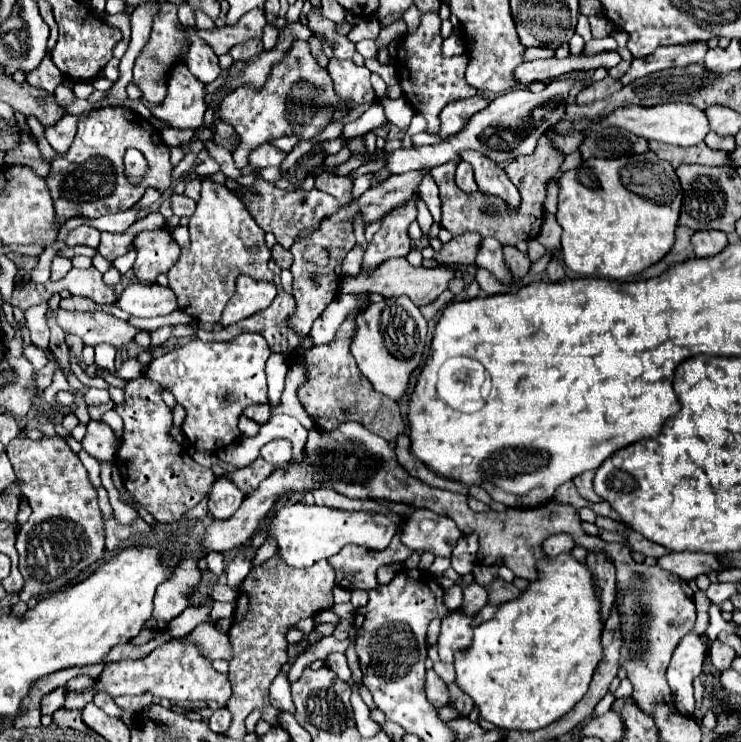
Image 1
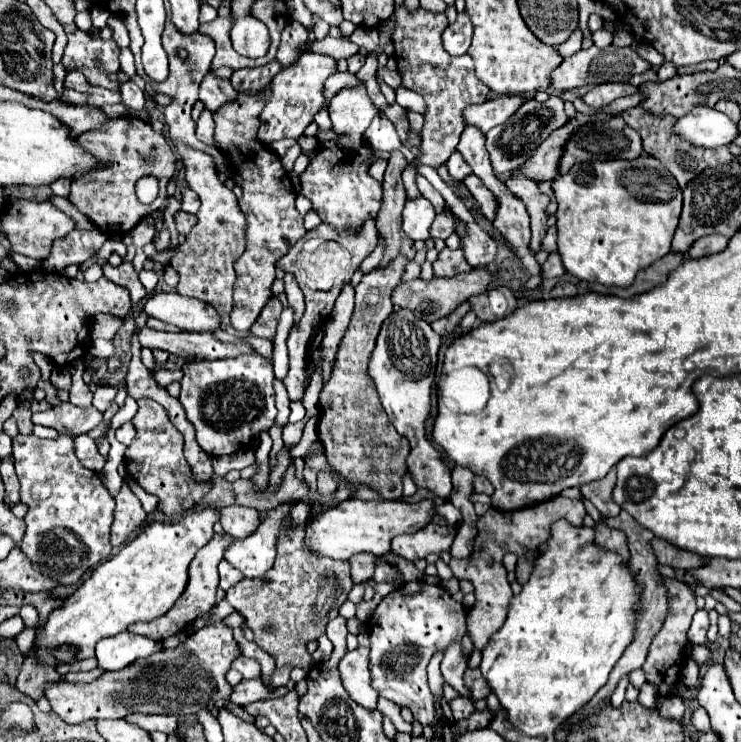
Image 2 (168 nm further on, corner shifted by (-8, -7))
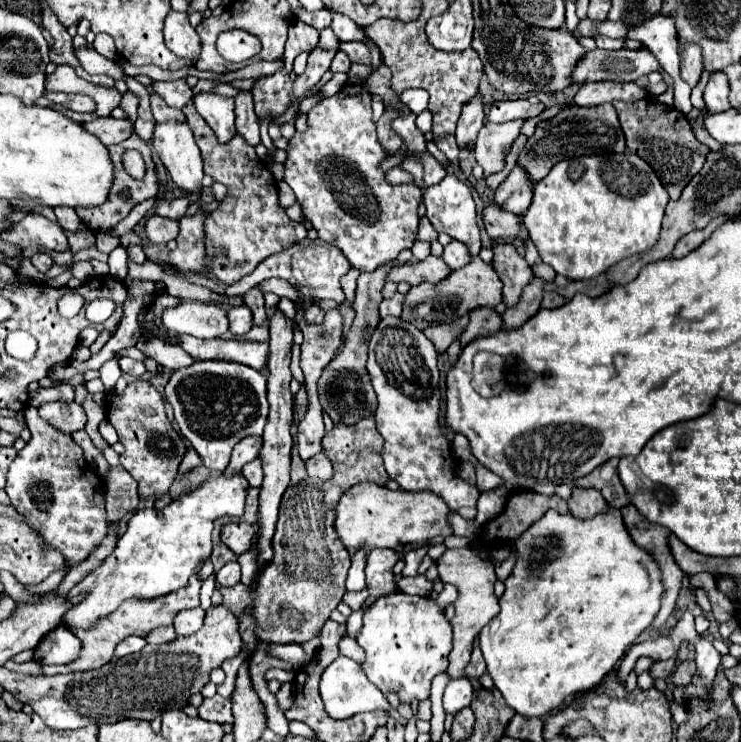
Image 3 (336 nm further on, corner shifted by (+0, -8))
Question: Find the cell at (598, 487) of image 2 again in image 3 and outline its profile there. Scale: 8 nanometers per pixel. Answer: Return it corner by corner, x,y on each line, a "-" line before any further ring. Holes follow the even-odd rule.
609,459
607,463
603,463
601,467
597,467
597,471
581,477
575,481
577,487
593,487
597,491
601,491
601,495
605,497
605,501
611,505
611,507
625,507
629,505
629,495
619,479
619,473
617,473
617,463
619,459

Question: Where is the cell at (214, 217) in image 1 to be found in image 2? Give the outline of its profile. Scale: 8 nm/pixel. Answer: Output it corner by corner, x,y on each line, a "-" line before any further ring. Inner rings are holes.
171,142
171,148
179,154
185,168
185,178
201,198
197,212
197,224
187,234
187,242
179,246
179,252
169,262
179,274
177,292
211,304
217,314
231,314
233,310
233,284
235,284
235,260
245,252
245,214
241,214
237,196
225,188
219,180
215,162
211,156
191,150
185,144

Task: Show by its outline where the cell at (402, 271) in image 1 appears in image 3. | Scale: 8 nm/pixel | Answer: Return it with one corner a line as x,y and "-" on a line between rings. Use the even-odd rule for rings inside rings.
471,257
471,261
457,269
451,271
447,279
441,283
421,283
417,287
411,287
411,291
405,297
403,303
403,315
401,319
413,323
417,329
425,329
431,325
443,325
443,323
453,323
459,317
481,309
481,307
495,307
501,303
501,279
495,273
491,263
481,261
481,257

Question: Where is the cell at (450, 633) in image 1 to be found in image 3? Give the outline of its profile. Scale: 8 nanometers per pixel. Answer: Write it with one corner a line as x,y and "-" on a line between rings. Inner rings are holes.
449,681
445,695
443,695
443,707
449,715
457,715
463,707
469,707
473,699
473,687
469,681

